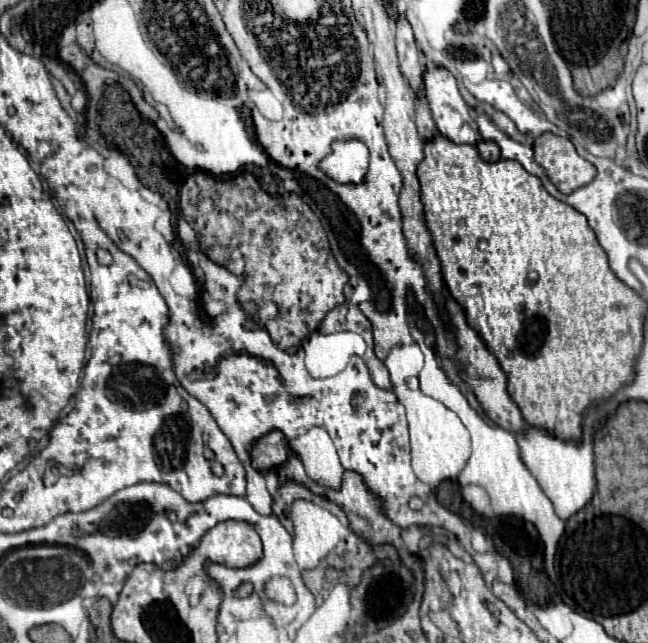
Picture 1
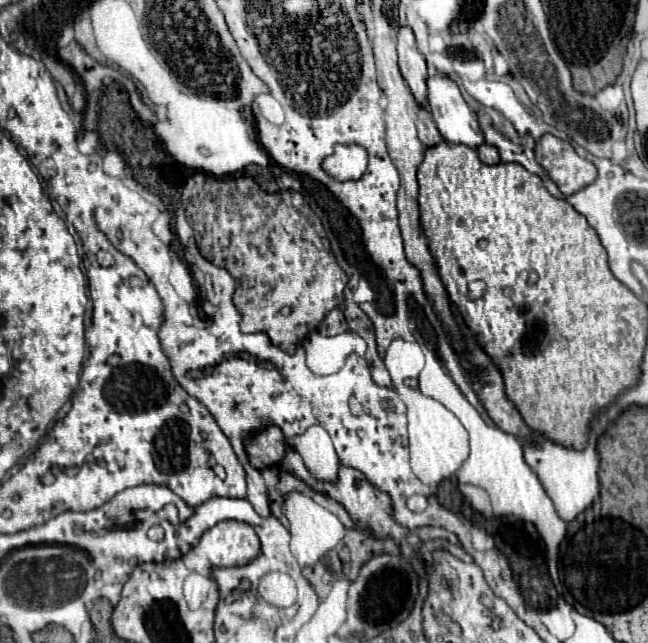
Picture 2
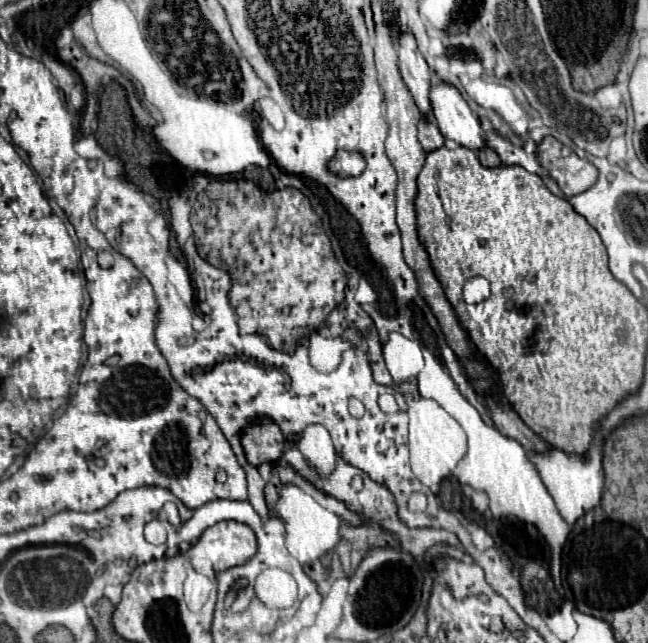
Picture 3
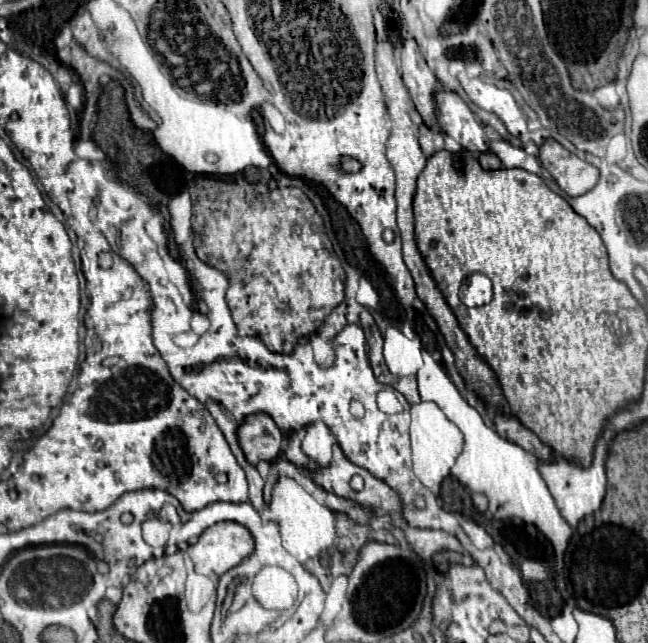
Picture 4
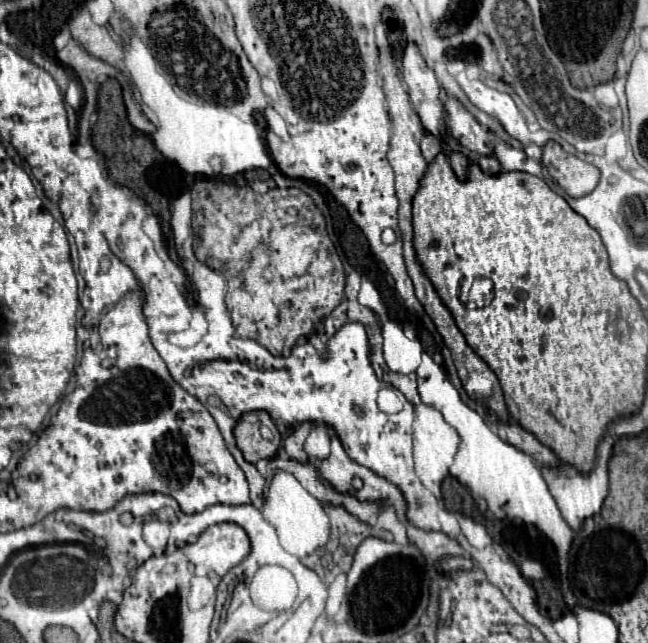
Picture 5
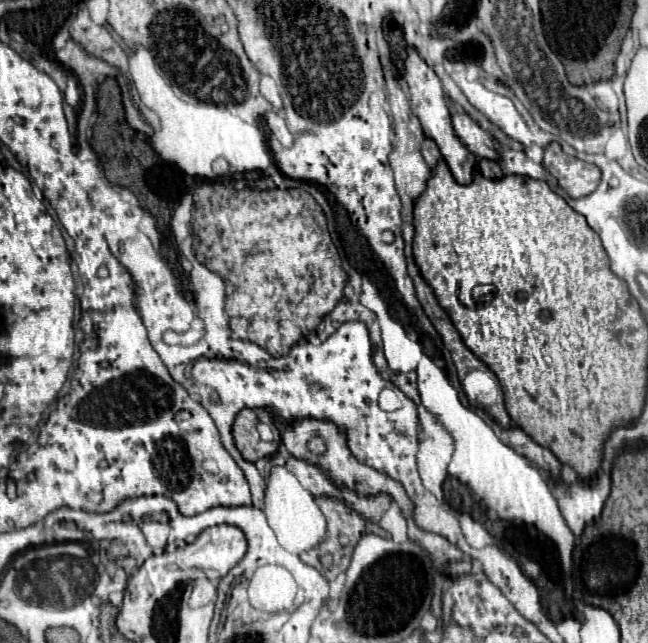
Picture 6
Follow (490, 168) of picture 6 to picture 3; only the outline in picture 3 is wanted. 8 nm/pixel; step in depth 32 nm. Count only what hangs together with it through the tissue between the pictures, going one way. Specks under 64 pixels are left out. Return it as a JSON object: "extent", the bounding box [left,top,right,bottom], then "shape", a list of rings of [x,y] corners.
{"extent":[478,148,500,168],"shape":[[[490,148],[480,150],[480,152],[478,152],[478,158],[480,158],[480,164],[486,166],[486,168],[496,168],[496,166],[500,166],[498,154],[496,154],[494,150],[490,150]]]}

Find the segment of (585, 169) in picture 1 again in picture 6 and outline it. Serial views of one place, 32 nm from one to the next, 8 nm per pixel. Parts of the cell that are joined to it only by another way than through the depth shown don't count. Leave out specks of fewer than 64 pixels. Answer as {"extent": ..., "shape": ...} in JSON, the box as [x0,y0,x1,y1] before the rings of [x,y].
{"extent":[544,142,602,198],"shape":[[[556,142],[544,148],[544,168],[558,180],[558,186],[570,198],[584,198],[592,194],[602,178],[598,166],[564,154]]]}

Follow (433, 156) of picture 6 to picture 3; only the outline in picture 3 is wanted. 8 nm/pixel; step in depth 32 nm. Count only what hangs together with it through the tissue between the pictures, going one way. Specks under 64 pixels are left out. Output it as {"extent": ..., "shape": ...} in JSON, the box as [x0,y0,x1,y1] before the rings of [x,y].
{"extent":[418,118,444,152],"shape":[[[422,118],[418,124],[418,140],[426,152],[438,150],[444,146],[444,136],[438,130],[438,124],[432,118]]]}

